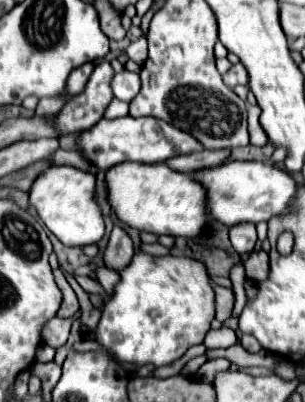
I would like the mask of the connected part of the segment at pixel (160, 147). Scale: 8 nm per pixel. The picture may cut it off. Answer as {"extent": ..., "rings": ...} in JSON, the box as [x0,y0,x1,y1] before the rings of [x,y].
{"extent":[78,117,204,171],"rings":[[[120,117],[120,119],[102,119],[100,123],[96,123],[96,127],[84,131],[78,139],[80,151],[100,169],[106,171],[118,163],[124,161],[138,161],[138,163],[162,163],[170,157],[176,155],[188,155],[188,153],[198,153],[204,151],[204,147],[200,147],[200,141],[194,139],[192,135],[188,135],[186,131],[180,131],[176,127],[172,127],[170,123],[164,123],[162,119],[156,117]]]}

